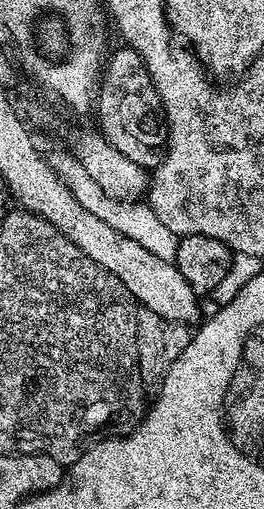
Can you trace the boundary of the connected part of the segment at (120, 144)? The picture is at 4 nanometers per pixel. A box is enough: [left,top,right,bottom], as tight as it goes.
[98,45,166,168]

